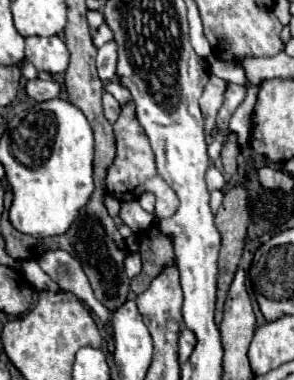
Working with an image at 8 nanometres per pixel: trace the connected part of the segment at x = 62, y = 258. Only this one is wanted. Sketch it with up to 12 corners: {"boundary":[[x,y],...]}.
{"boundary":[[47,251],[39,267],[65,291],[85,301],[109,327],[101,305],[67,251]]}

